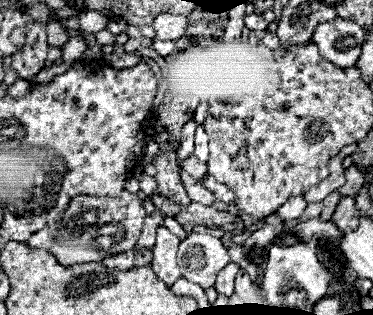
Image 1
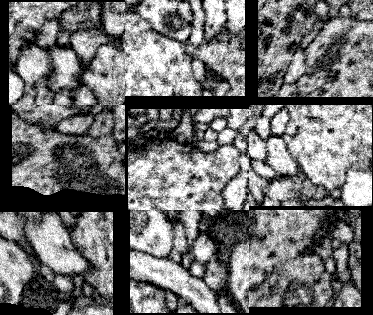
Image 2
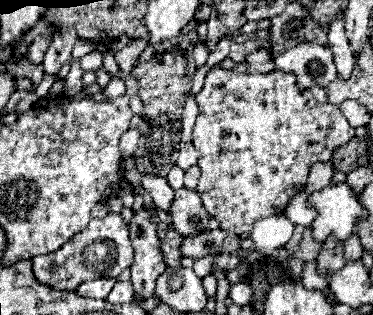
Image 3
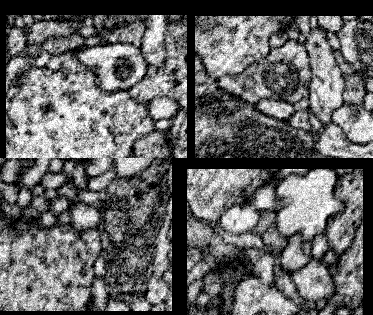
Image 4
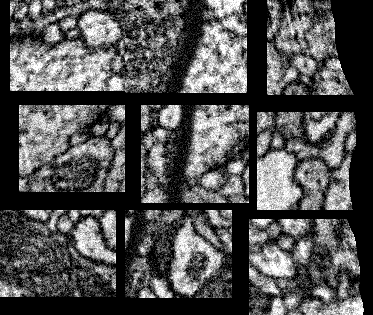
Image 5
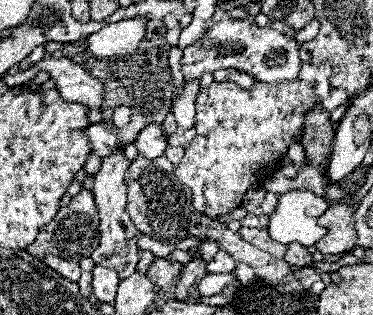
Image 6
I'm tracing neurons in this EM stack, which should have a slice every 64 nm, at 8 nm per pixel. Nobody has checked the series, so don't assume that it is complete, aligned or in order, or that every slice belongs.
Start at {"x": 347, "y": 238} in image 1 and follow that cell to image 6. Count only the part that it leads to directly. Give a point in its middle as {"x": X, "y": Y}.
{"x": 307, "y": 276}

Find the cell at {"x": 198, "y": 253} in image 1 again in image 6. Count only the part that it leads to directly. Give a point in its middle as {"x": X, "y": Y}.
{"x": 135, "y": 295}

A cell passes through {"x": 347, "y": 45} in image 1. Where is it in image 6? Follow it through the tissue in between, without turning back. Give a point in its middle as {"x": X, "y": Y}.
{"x": 229, "y": 44}

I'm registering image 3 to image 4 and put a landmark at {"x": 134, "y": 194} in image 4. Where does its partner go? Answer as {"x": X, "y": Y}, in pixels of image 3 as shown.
{"x": 158, "y": 65}

